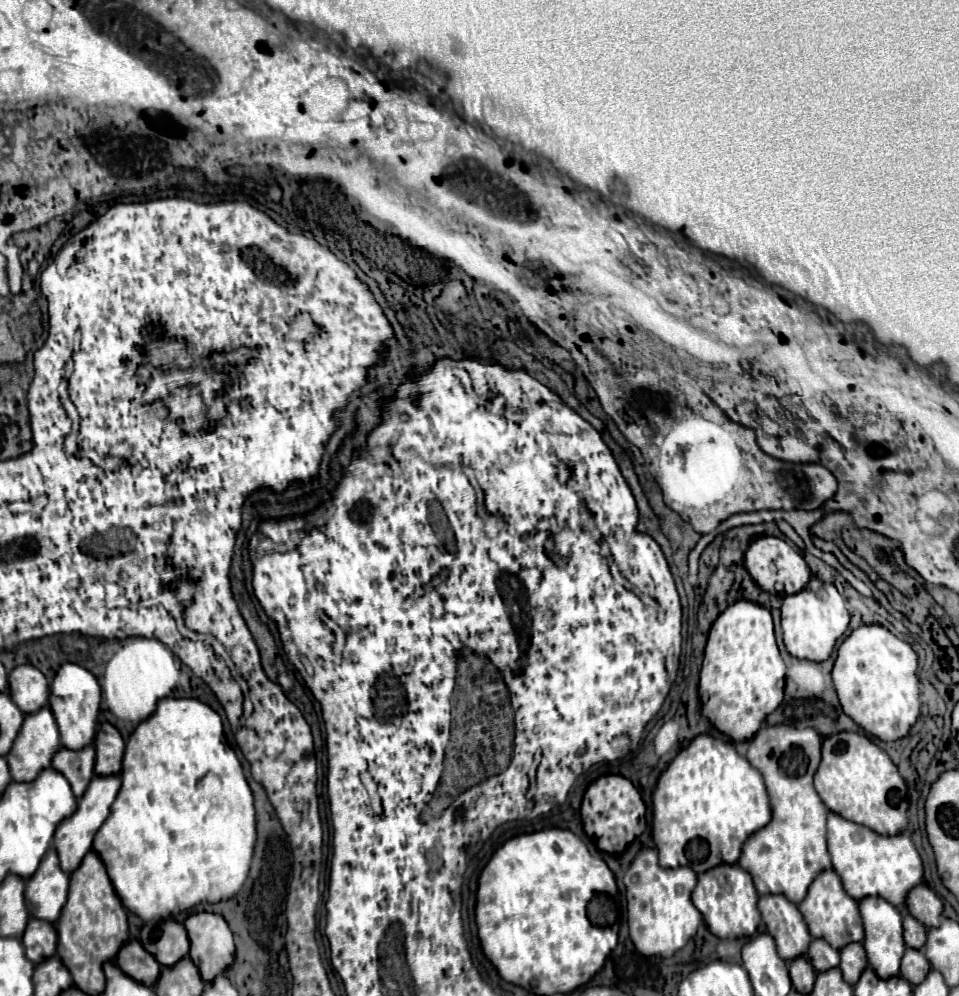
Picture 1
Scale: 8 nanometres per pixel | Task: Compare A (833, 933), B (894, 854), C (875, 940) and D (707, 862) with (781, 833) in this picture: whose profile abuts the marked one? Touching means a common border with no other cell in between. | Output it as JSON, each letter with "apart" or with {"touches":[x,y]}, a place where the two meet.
{"A":{"touches":[811,883]},"B":{"touches":[827,841]},"C":"apart","D":{"touches":[769,803]}}

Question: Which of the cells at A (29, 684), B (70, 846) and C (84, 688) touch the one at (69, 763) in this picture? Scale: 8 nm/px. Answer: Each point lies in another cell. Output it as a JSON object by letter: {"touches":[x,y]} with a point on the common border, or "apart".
{"A":"apart","B":{"touches":[87,788]},"C":{"touches":[77,749]}}

